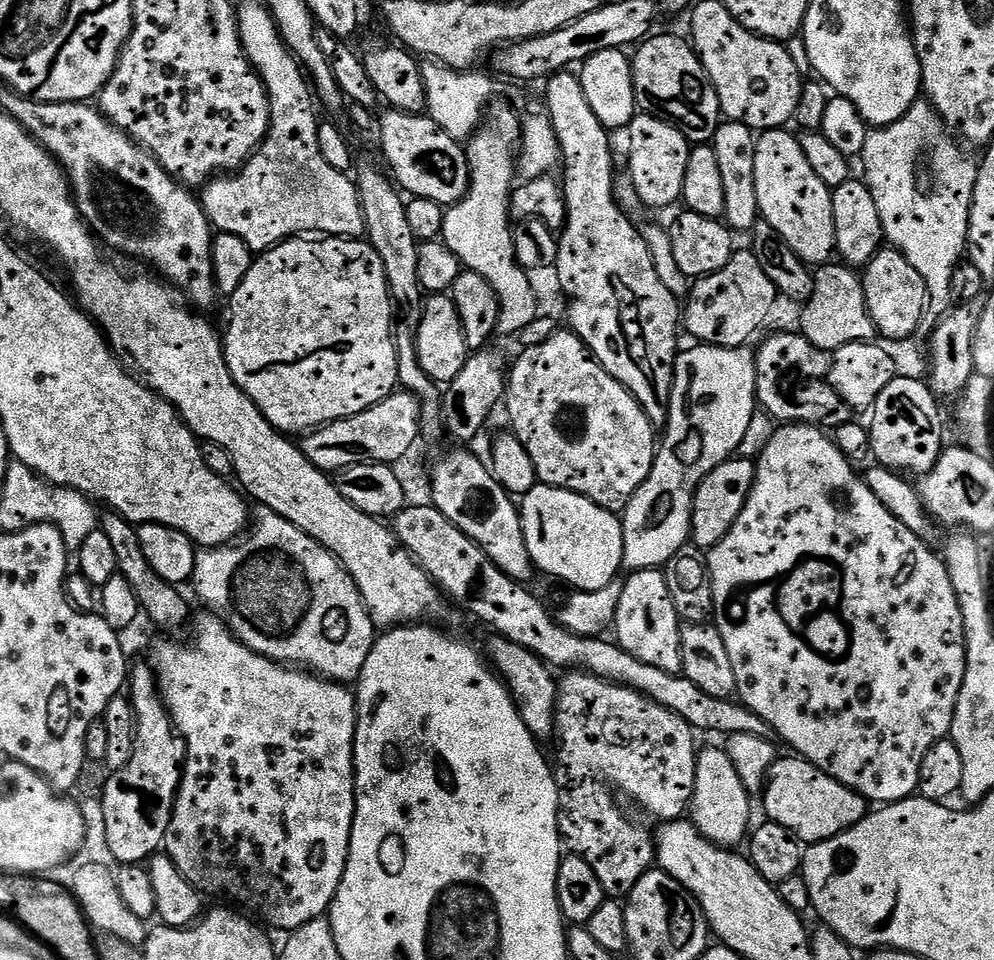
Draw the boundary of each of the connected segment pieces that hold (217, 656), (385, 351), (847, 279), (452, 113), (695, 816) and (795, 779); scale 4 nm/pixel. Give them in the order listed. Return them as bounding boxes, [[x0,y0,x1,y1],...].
[[146,610,356,934],[222,238,398,434],[799,263,877,354],[420,58,494,142],[690,746,752,849],[762,759,869,846]]

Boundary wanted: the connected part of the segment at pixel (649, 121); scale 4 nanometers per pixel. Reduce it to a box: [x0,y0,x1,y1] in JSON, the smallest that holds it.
[626,114,692,208]

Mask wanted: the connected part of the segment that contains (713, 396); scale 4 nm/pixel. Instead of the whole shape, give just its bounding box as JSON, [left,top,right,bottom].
[622,346,758,572]

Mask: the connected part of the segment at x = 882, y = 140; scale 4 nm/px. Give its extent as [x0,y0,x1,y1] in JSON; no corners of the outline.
[862,98,978,318]

